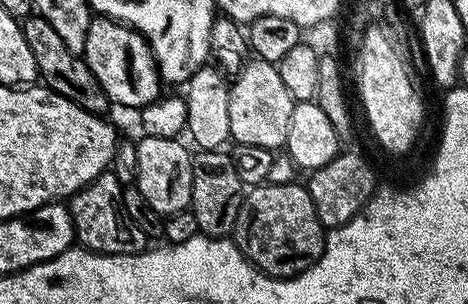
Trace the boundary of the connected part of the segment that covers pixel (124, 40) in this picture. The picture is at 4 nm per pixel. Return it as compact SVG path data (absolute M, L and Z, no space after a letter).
M93 19L90 30L86 30L86 46L82 55L113 105L139 110L160 99L162 81L160 69L156 67L156 56L147 38L135 28L129 28L119 20Z

